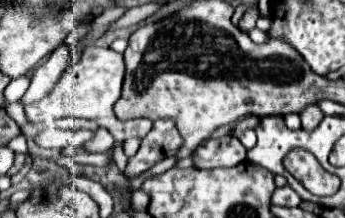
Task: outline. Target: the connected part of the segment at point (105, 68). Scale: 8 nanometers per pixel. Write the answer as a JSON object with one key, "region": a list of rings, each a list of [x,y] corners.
{"region":[[[90,45],[84,49],[82,61],[76,65],[70,65],[62,73],[62,77],[54,85],[54,89],[44,99],[24,107],[26,119],[30,123],[38,123],[38,121],[42,123],[42,121],[54,121],[54,119],[62,119],[62,117],[82,117],[82,119],[96,121],[98,127],[106,127],[118,143],[122,143],[130,137],[144,137],[150,131],[152,121],[150,123],[122,123],[116,119],[116,115],[112,111],[114,103],[120,97],[124,75],[126,75],[126,65],[124,65],[122,53],[116,53],[110,47]]]}

